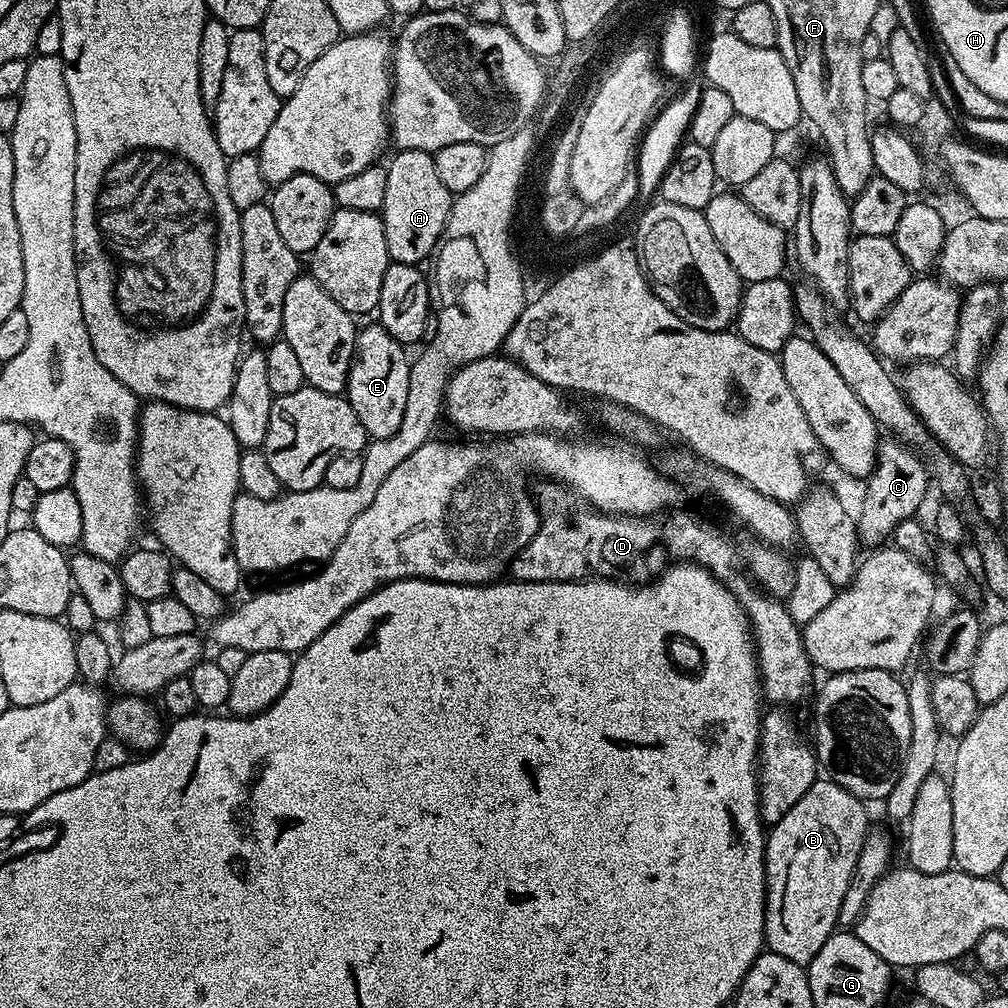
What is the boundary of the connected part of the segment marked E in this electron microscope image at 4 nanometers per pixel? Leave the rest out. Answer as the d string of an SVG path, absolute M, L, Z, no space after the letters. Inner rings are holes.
M372 322L359 329L356 334L356 356L348 371L346 399L348 404L358 414L358 422L368 431L372 440L385 440L402 426L402 414L406 410L406 394L410 391L410 356L407 356L405 345L397 342L378 322Z

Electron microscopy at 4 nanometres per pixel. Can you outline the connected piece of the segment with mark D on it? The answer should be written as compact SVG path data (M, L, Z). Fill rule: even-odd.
M540 482L534 488L534 503L540 513L540 528L532 541L512 559L513 580L570 582L593 578L619 578L633 586L656 579L673 562L695 562L721 580L740 601L748 615L760 665L762 696L769 705L796 704L808 692L814 665L804 650L801 625L788 613L787 603L768 595L745 573L742 556L716 528L692 512L665 510L654 516L613 516L599 512L570 488L555 482Z

